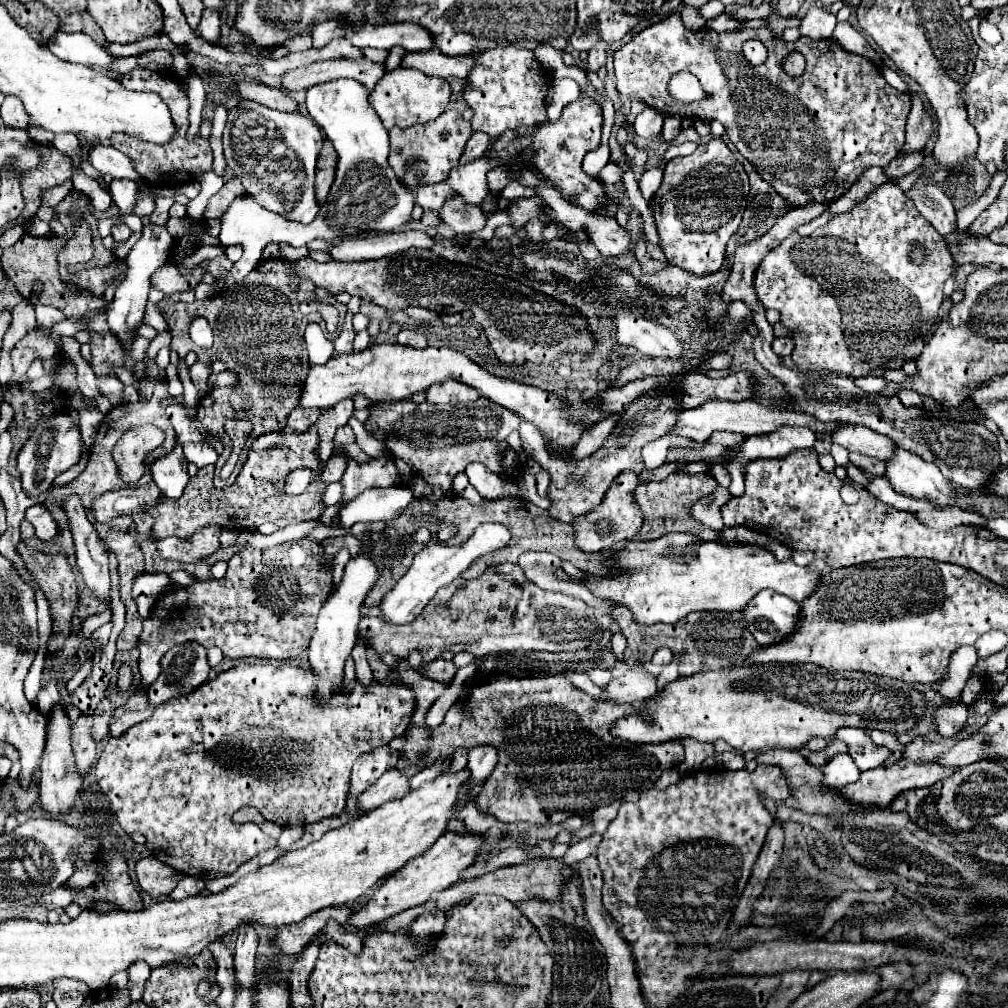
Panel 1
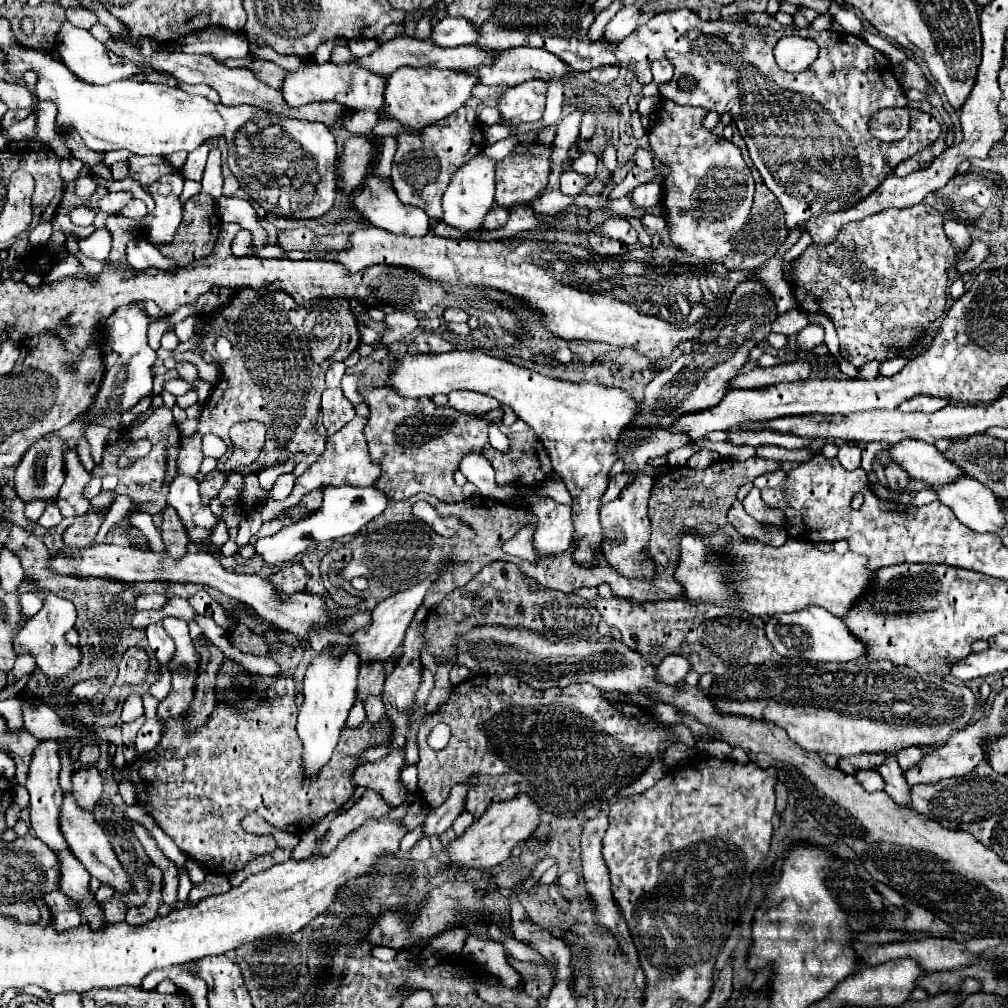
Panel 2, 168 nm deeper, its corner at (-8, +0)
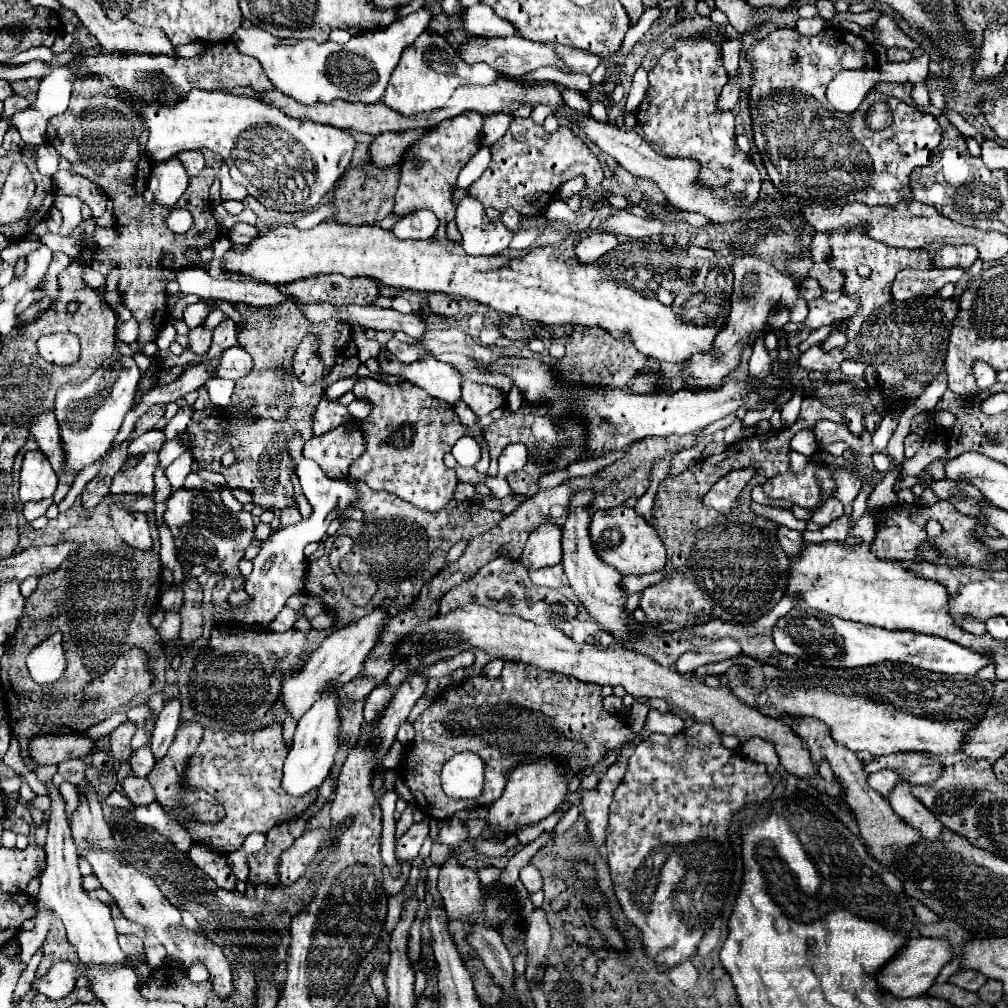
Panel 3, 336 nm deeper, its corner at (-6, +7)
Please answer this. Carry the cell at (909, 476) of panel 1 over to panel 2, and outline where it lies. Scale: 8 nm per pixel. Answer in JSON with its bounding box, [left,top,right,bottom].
[938,479,1006,533]

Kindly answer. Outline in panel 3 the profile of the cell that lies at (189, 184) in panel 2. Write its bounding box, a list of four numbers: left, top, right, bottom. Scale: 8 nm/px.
[176,150,204,178]

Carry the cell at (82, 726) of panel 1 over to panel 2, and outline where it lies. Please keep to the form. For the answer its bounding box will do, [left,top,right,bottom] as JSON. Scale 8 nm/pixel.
[72,765,102,813]

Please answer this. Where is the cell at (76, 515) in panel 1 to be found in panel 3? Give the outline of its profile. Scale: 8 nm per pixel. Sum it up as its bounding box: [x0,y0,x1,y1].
[30,412,64,474]

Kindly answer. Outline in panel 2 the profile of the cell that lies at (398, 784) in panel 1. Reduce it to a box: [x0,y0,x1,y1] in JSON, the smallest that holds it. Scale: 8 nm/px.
[316,791,390,855]

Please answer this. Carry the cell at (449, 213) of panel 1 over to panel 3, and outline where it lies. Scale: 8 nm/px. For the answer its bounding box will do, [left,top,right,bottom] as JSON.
[500,208,520,232]

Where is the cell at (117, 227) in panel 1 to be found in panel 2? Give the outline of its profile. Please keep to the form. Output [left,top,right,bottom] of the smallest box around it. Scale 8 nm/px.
[126,239,178,273]

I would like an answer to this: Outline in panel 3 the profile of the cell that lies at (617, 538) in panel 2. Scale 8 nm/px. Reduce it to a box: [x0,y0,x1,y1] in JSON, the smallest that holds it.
[590,506,666,574]

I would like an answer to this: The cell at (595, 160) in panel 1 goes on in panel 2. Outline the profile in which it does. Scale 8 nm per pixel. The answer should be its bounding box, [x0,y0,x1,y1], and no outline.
[560,171,588,195]

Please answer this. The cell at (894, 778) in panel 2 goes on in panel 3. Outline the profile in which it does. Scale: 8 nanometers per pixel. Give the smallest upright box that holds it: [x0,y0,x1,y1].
[888,782,944,838]

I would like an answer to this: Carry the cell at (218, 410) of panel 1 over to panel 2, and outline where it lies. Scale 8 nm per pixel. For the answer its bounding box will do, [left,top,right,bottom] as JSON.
[196,289,328,473]

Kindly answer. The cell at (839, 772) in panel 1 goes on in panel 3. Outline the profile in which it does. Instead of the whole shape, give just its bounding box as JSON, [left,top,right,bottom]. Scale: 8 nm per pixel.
[868,770,902,796]

